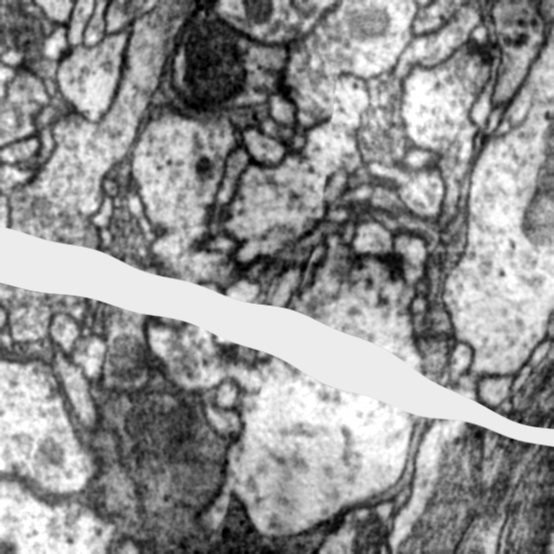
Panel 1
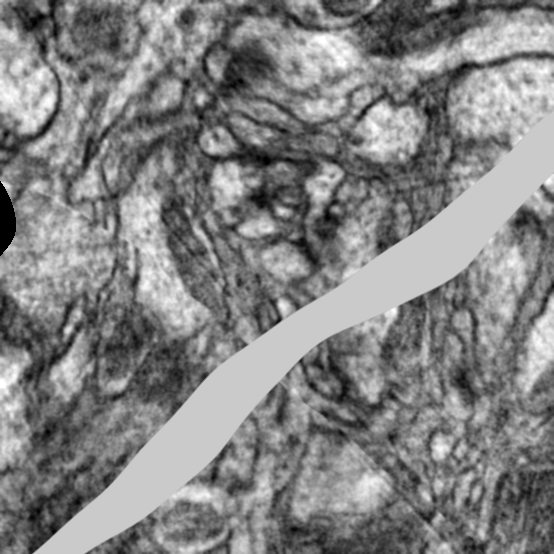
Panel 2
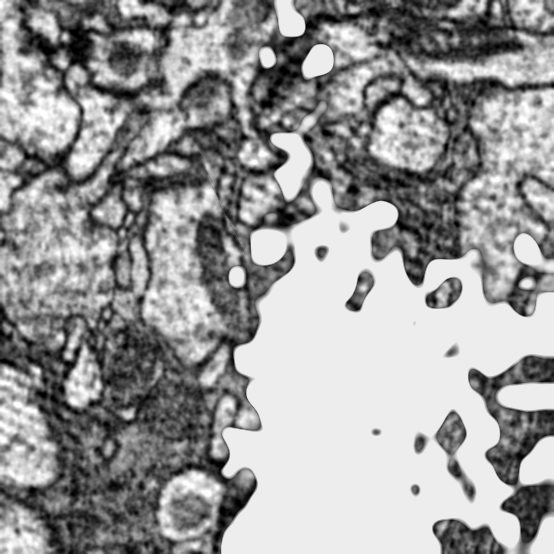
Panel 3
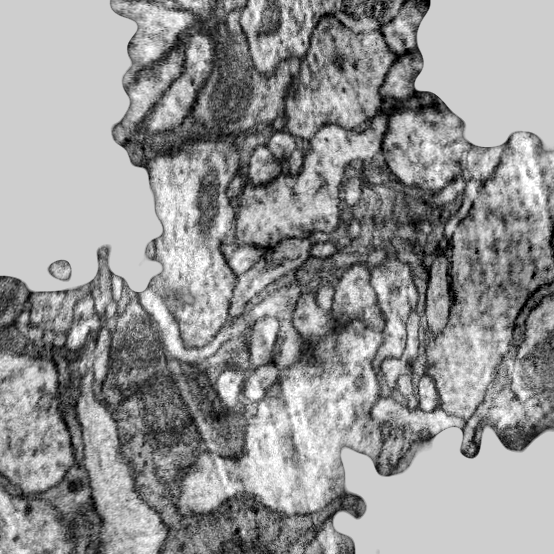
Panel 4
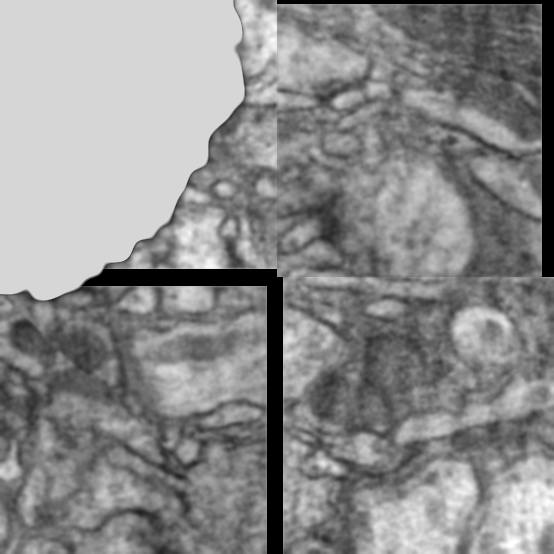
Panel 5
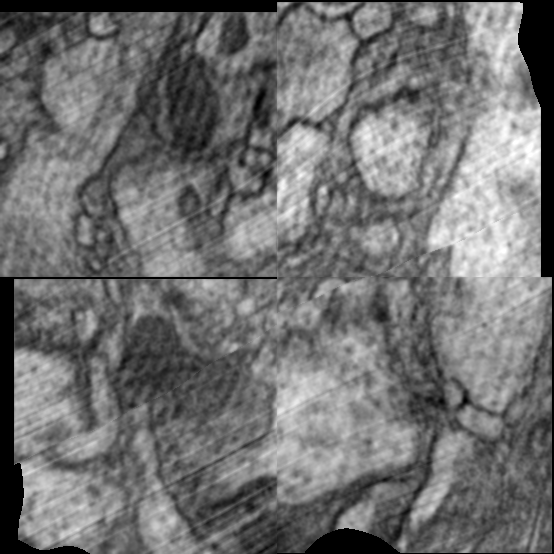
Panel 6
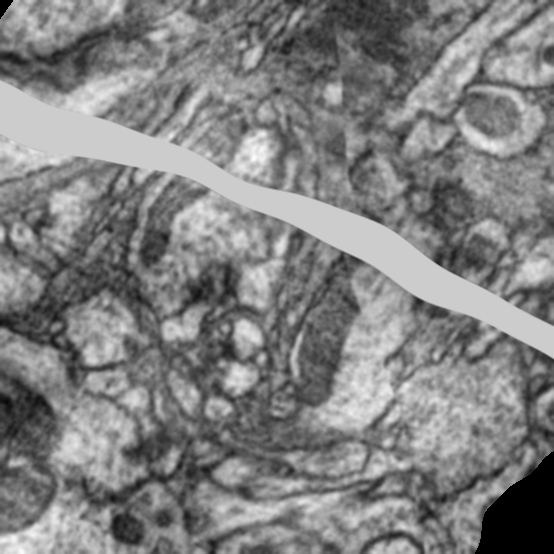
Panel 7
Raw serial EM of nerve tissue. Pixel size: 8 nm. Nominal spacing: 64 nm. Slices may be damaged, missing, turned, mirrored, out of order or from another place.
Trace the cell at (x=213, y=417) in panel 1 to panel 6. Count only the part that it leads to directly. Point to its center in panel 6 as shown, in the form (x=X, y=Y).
(x=276, y=377)

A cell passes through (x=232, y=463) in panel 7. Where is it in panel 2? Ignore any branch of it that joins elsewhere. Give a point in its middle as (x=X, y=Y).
(x=167, y=92)

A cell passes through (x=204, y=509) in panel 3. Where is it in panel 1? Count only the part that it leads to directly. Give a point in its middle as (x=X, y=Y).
(x=325, y=430)

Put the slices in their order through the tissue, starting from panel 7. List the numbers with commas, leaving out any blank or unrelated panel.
7, 2, 3, 5, 4, 6, 1

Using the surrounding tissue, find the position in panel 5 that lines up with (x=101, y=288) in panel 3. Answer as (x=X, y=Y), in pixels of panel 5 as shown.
(x=261, y=451)

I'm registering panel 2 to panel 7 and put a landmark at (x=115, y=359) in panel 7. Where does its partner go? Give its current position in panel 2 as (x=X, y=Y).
(x=360, y=123)

